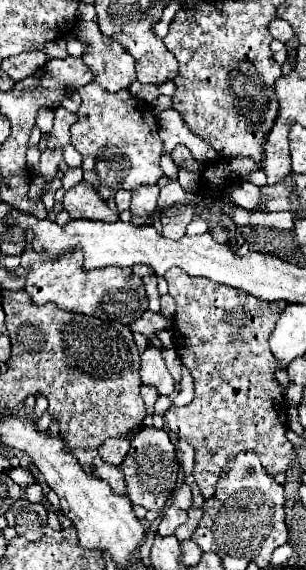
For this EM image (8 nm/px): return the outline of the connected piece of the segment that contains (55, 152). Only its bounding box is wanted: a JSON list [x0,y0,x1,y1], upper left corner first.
[40,149,62,191]

